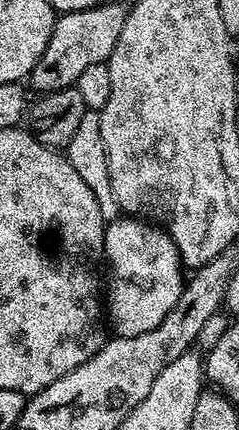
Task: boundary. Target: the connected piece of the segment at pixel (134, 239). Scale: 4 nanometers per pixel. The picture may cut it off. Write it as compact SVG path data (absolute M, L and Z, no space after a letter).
M141 218L107 223L102 251L105 263L110 263L110 289L104 292L104 308L113 335L135 336L156 330L168 310L176 306L184 287L184 265L166 229Z

